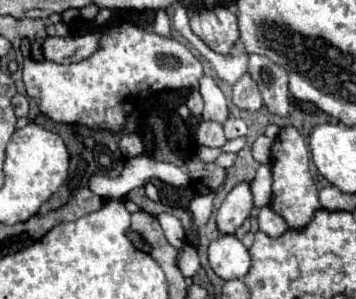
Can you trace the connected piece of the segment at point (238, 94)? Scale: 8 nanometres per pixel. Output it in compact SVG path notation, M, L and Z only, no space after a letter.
M243 74L235 86L233 86L233 104L239 106L241 110L259 110L263 106L263 98L261 92L255 84L255 80L249 74Z

